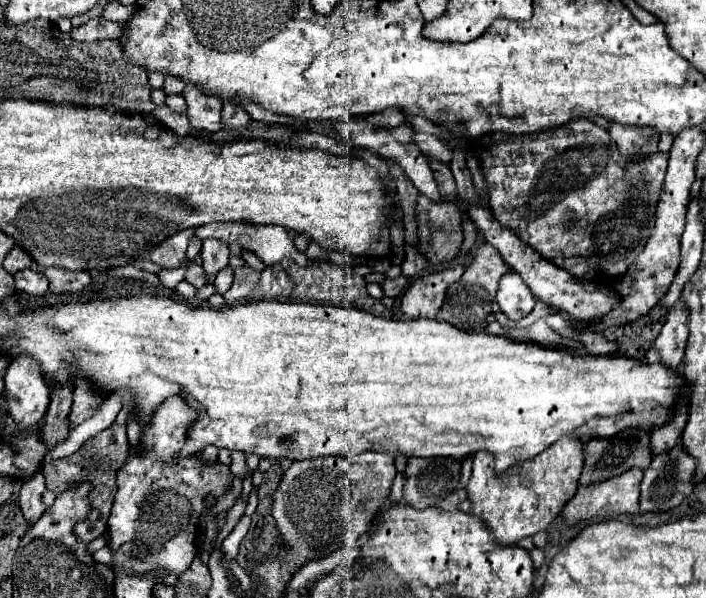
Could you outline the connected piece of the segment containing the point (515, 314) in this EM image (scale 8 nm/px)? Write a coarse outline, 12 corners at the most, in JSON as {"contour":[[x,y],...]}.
{"contour":[[516,273],[502,275],[496,301],[514,321],[534,309]]}

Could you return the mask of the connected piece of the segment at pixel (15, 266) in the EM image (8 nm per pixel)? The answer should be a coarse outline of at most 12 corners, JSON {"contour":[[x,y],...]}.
{"contour":[[14,247],[6,259],[8,273],[34,267],[34,259],[22,247]]}

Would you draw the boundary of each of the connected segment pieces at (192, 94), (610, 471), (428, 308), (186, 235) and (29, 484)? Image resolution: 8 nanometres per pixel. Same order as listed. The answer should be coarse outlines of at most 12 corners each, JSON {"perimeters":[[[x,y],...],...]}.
{"perimeters":[[[186,85],[192,127],[220,131],[222,101],[202,87]],[[630,427],[584,445],[580,485],[652,461],[650,431]],[[456,265],[412,279],[402,313],[436,317],[448,285],[462,277]],[[184,229],[154,247],[152,261],[172,269],[186,259],[196,229]],[[40,471],[20,489],[24,517],[34,523],[42,511],[46,491]]]}

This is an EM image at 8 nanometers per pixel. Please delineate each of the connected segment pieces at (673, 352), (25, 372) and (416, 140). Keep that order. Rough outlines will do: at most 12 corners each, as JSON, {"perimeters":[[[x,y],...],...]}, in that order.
{"perimeters":[[[676,303],[646,353],[678,369],[688,339],[688,309]],[[14,357],[4,385],[18,431],[38,423],[50,387],[34,357]],[[416,131],[414,143],[426,157],[450,163],[438,137]]]}

